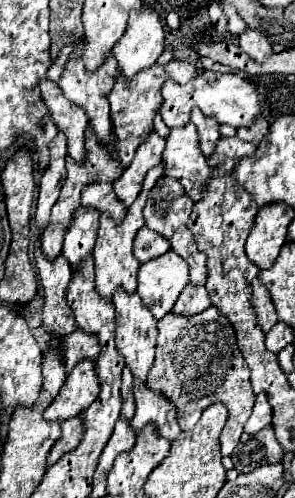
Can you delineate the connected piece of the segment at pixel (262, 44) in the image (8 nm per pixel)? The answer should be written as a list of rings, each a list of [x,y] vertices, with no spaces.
[[[246,29],[246,33],[238,39],[238,43],[240,43],[240,49],[246,55],[250,55],[256,63],[264,63],[274,53],[266,35],[262,35],[260,31],[254,31],[254,29]]]

